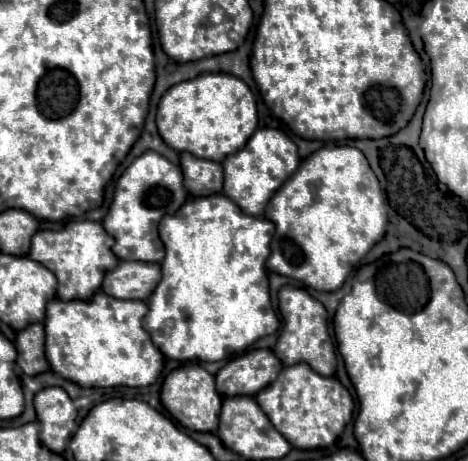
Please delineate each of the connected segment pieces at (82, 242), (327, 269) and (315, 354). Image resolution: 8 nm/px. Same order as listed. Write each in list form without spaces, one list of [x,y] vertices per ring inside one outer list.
[[[74,220],[60,230],[40,230],[32,238],[30,258],[44,264],[58,278],[58,298],[92,298],[100,290],[100,282],[108,270],[114,270],[118,258],[112,252],[114,238],[100,222]]]
[[[352,146],[320,148],[302,160],[296,174],[268,202],[264,216],[276,226],[276,234],[272,238],[272,254],[266,268],[320,292],[338,290],[350,270],[368,254],[376,242],[384,238],[386,232],[386,208],[380,182],[368,166],[366,156]]]
[[[284,286],[278,294],[278,310],[284,320],[284,328],[278,336],[274,354],[282,360],[284,366],[294,366],[296,362],[308,362],[312,370],[324,376],[332,376],[336,368],[336,348],[332,344],[332,338],[328,334],[328,322],[326,322],[326,310],[324,306],[314,300],[306,290]]]

